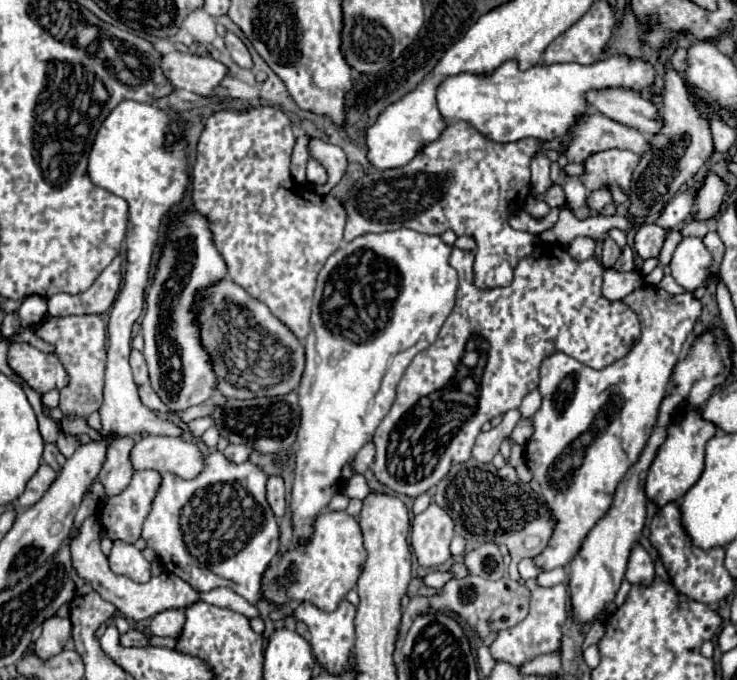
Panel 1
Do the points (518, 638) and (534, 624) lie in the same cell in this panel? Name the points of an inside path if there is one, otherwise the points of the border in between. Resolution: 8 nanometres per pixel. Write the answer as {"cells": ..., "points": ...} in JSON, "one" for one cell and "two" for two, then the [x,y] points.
{"cells":"one","points":[[525,629]]}

